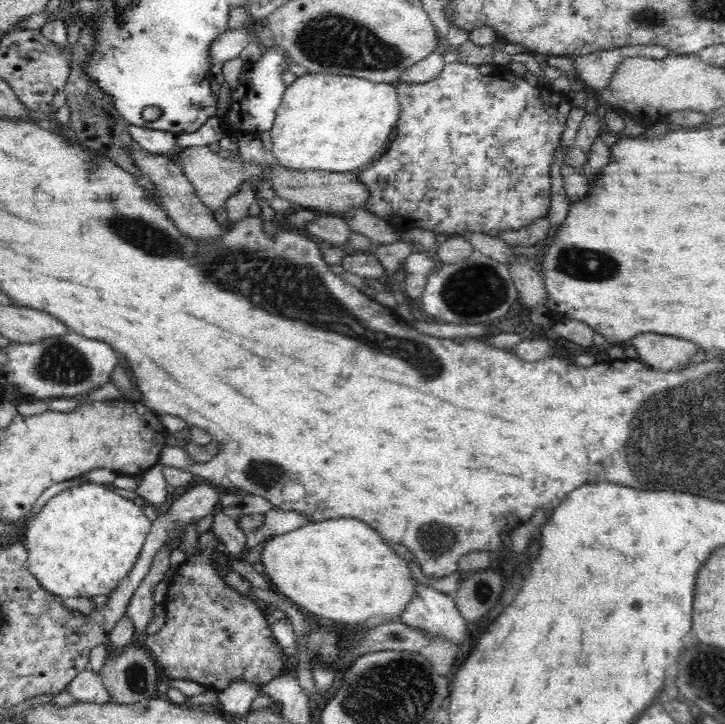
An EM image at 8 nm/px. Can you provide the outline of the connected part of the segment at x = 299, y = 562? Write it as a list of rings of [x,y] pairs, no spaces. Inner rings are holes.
[[[338,518],[310,523],[293,532],[275,536],[264,546],[261,565],[275,592],[284,594],[304,610],[336,624],[362,625],[370,618],[399,618],[416,596],[417,580],[409,562],[402,560],[374,528],[356,518]]]

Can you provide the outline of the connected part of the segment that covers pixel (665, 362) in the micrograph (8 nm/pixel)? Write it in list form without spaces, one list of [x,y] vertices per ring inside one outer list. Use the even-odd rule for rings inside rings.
[[[648,332],[636,334],[630,344],[634,346],[640,361],[652,370],[664,372],[676,371],[678,366],[686,366],[698,352],[698,346],[694,342]]]

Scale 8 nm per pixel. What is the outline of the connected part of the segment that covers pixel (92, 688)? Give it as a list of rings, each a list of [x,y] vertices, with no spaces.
[[[89,668],[77,674],[66,686],[67,692],[79,702],[108,703],[111,699],[100,673]]]

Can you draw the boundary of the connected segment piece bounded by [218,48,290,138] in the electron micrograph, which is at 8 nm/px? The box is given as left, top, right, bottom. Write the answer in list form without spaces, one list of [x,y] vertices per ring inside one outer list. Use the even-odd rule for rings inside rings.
[[[263,48],[261,58],[254,63],[247,63],[240,72],[236,89],[231,89],[231,104],[225,115],[218,117],[223,129],[232,138],[232,134],[257,135],[270,131],[275,121],[277,108],[287,90],[282,81],[282,72],[287,70],[290,60],[279,48]]]

